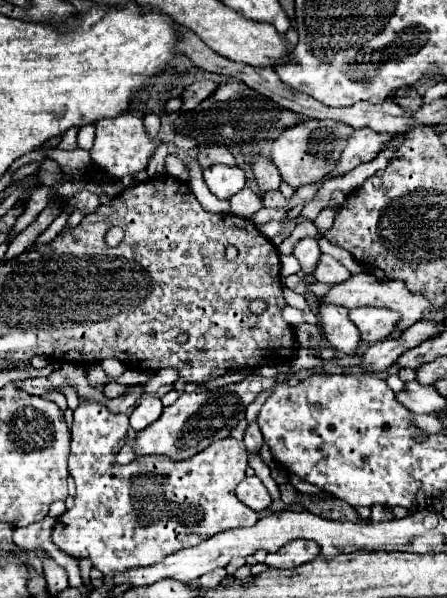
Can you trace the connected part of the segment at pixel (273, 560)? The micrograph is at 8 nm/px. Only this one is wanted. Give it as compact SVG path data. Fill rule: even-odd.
M292 541L284 545L278 553L266 555L266 565L270 569L294 569L296 565L304 565L316 559L316 545L312 541Z

